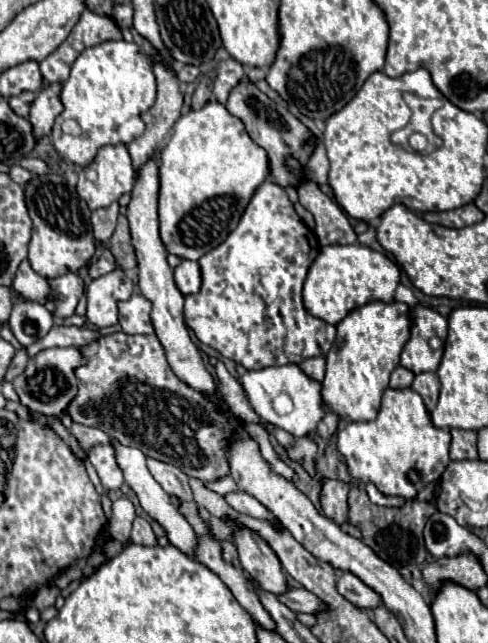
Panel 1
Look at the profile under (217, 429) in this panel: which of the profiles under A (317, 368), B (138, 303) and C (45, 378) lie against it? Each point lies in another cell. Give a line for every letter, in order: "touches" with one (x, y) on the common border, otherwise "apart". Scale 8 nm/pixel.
A: apart
B: touches (137, 334)
C: touches (76, 379)

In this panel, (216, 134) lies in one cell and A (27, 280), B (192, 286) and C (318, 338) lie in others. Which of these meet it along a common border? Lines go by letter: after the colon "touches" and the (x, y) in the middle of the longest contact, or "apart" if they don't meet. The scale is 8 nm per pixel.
A: apart
B: touches (189, 259)
C: touches (238, 221)

